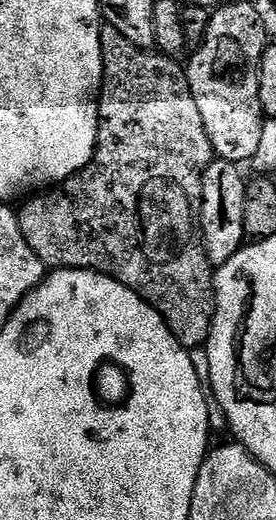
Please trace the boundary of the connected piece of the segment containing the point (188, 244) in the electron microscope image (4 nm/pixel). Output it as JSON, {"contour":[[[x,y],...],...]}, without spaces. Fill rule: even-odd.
{"contour":[[[108,26],[101,29],[101,49],[103,50],[103,62],[105,63],[105,77],[101,83],[101,121],[99,122],[99,130],[97,131],[97,149],[93,155],[93,161],[89,163],[82,172],[76,172],[71,178],[67,178],[62,184],[56,185],[48,190],[42,191],[40,194],[34,194],[20,205],[17,212],[17,221],[23,230],[23,238],[27,238],[27,242],[31,246],[31,250],[35,250],[35,254],[39,254],[39,258],[50,269],[56,270],[58,268],[86,268],[92,272],[102,272],[104,276],[115,278],[119,282],[123,282],[123,286],[127,286],[131,290],[135,290],[135,294],[139,294],[143,299],[152,306],[167,322],[167,326],[175,334],[175,338],[190,350],[202,347],[209,342],[209,335],[211,334],[211,326],[213,325],[213,312],[217,309],[217,297],[215,295],[215,268],[210,264],[207,254],[205,253],[205,238],[201,234],[201,195],[203,194],[203,174],[207,170],[207,166],[212,164],[215,159],[215,153],[211,142],[207,138],[207,130],[203,126],[203,118],[199,115],[199,106],[195,106],[195,94],[191,94],[191,86],[189,85],[189,78],[184,67],[179,66],[180,63],[176,59],[170,59],[168,56],[162,54],[157,50],[150,50],[148,48],[140,48],[131,42],[127,42],[127,38],[123,38],[123,34],[119,34],[119,30],[110,28]]]}

